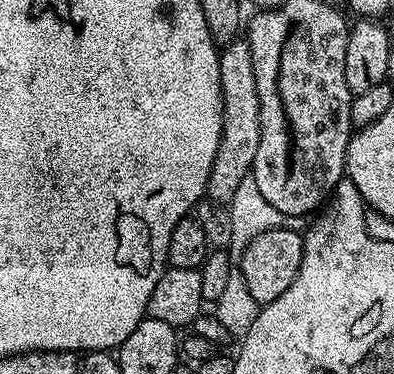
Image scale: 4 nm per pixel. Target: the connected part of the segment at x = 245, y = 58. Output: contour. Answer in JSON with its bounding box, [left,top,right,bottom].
[205,37,260,205]

